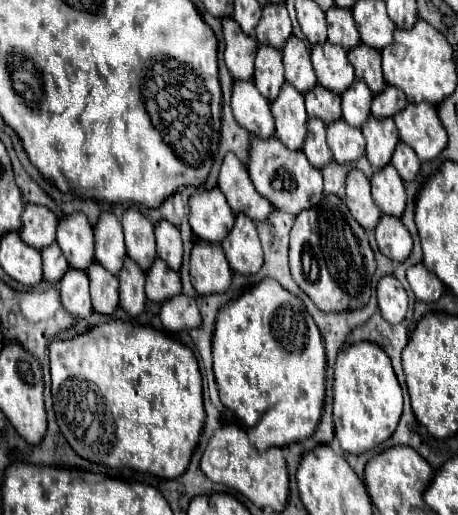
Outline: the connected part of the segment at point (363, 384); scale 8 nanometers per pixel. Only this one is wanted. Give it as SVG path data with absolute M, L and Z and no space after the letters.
M360 341L344 351L336 361L334 375L334 433L344 453L360 455L386 439L398 427L402 415L402 389L394 375L390 357L374 343Z

